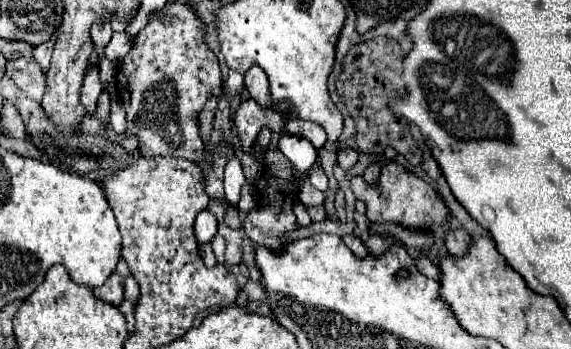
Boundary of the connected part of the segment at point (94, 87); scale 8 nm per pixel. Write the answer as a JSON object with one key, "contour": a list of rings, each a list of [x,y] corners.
{"contour":[[[94,64],[88,68],[88,72],[84,76],[84,86],[82,86],[82,96],[80,96],[80,104],[86,108],[88,116],[94,114],[100,94],[102,94],[102,84],[98,78],[98,66]]]}

